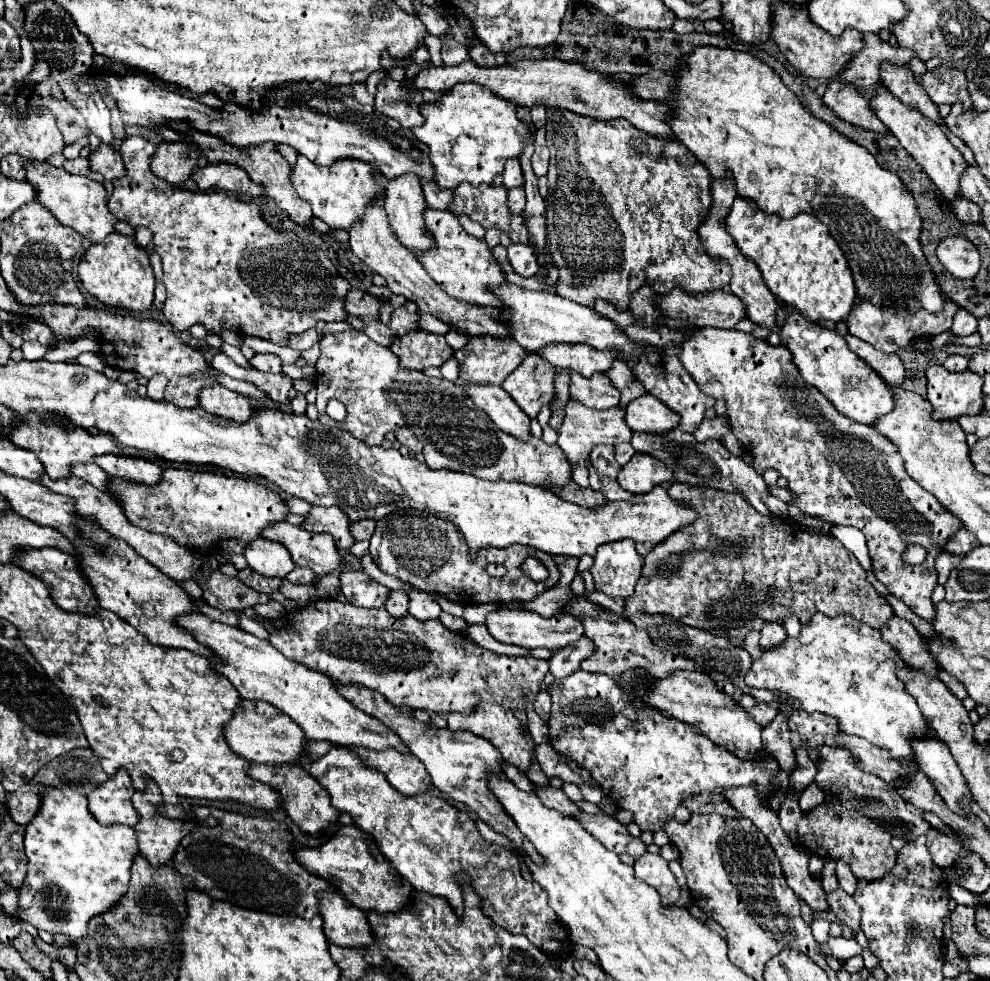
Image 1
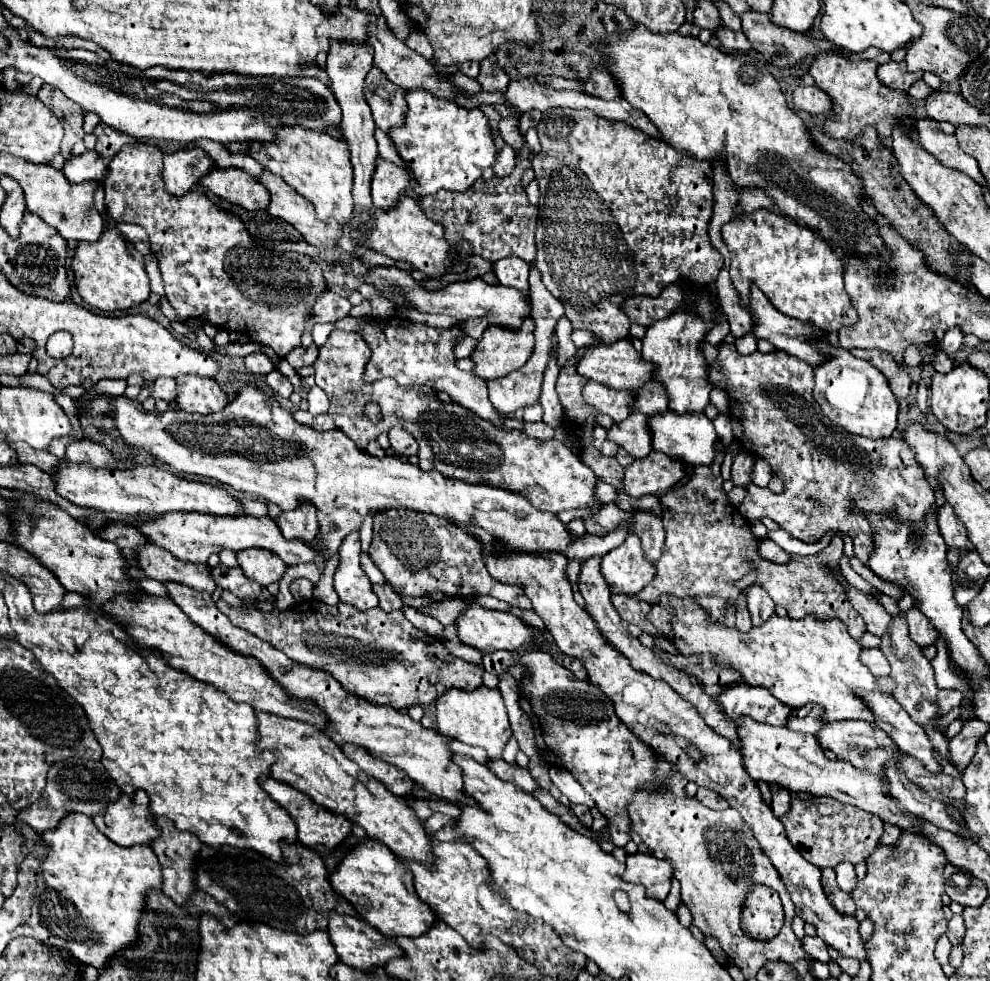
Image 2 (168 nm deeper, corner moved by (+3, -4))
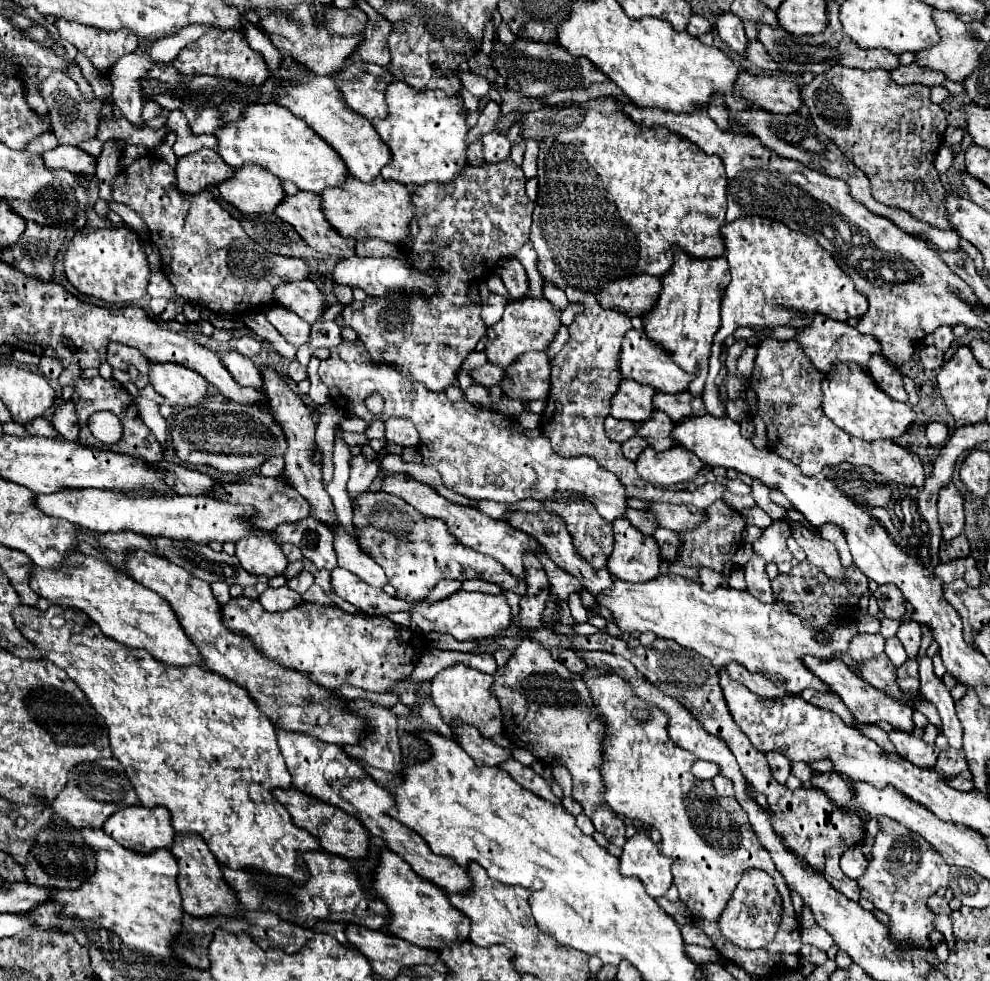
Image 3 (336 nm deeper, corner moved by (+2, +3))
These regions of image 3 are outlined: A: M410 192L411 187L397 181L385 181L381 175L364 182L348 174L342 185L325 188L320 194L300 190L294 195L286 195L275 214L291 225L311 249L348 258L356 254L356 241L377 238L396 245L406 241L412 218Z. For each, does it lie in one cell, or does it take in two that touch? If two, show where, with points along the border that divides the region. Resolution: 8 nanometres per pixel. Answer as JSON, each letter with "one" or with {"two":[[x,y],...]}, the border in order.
{"A":{"two":[[320,194],[322,215],[332,228],[341,235],[356,240]]}}

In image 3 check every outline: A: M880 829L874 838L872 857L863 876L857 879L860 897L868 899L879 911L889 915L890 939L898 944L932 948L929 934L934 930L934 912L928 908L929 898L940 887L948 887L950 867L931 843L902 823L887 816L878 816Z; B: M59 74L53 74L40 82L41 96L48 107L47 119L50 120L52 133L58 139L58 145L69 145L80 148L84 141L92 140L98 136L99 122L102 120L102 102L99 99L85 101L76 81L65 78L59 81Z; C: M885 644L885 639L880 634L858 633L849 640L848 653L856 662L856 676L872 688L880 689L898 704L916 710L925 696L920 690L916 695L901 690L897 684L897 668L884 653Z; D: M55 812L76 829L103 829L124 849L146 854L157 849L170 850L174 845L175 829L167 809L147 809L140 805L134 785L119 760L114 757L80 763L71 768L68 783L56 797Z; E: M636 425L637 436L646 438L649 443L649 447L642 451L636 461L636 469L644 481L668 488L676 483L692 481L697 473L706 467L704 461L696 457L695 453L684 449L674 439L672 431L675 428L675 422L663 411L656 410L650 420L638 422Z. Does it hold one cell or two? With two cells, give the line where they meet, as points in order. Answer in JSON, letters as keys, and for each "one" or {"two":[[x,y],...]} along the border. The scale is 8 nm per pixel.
{"A":"one","B":"one","C":{"two":[[883,652],[869,657],[856,662]]},"D":{"two":[[139,805],[121,808],[102,827]]},"E":{"two":[[649,446],[659,451],[679,446]]}}

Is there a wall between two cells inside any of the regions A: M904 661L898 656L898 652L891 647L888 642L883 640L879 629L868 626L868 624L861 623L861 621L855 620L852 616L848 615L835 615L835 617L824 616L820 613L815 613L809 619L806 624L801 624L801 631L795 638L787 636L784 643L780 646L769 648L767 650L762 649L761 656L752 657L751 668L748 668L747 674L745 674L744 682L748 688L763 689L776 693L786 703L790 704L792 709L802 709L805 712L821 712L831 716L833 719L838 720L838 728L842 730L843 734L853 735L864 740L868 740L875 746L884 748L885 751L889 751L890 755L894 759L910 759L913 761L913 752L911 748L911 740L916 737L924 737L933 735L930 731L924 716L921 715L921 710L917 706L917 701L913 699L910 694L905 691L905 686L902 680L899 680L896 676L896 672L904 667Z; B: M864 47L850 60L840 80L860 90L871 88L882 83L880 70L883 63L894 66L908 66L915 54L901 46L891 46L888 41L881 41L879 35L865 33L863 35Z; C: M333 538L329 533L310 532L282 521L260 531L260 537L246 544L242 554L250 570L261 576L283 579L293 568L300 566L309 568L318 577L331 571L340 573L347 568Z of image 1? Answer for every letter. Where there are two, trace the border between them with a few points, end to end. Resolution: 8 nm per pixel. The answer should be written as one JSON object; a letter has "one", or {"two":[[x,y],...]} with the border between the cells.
{"A":"one","B":"one","C":{"two":[[260,537],[280,543],[296,565]]}}

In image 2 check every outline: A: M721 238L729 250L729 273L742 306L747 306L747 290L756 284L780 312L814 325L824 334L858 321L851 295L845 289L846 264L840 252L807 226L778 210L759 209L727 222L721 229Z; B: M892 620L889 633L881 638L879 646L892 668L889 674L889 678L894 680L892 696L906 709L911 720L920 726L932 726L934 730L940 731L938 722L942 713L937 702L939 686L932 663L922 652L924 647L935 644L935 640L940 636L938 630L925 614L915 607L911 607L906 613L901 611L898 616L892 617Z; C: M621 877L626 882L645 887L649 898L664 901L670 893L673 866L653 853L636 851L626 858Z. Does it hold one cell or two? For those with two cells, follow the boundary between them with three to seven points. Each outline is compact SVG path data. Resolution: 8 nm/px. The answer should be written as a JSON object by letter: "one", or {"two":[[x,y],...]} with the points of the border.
{"A":"one","B":{"two":[[905,613],[909,636],[921,649]]},"C":"one"}

